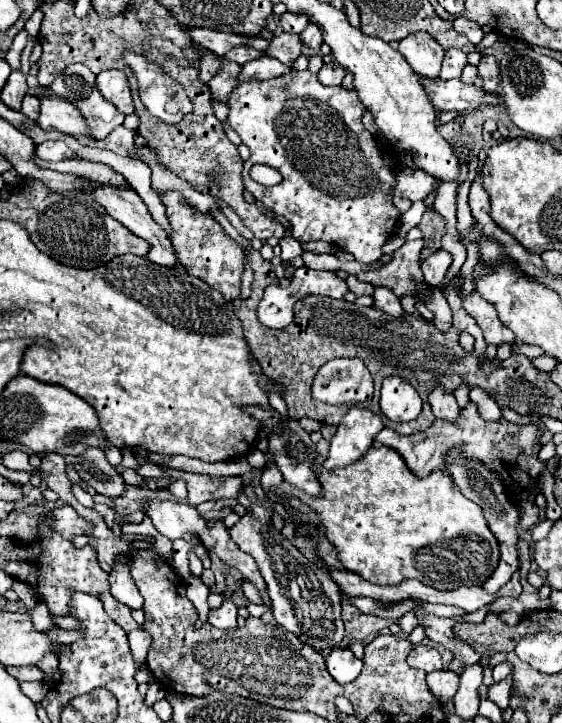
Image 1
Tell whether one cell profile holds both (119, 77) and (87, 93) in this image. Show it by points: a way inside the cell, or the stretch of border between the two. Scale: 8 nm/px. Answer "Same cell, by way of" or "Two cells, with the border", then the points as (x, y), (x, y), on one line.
Two cells, with the border (96, 75), (96, 86), (102, 93), (102, 96), (112, 102), (125, 115)

